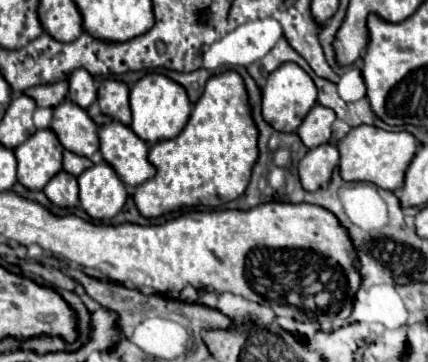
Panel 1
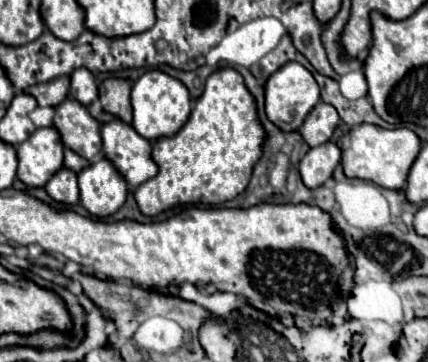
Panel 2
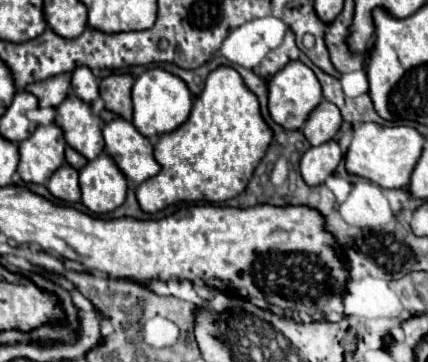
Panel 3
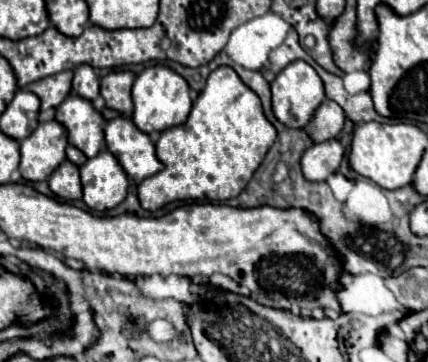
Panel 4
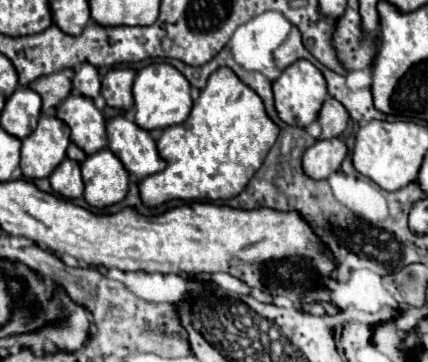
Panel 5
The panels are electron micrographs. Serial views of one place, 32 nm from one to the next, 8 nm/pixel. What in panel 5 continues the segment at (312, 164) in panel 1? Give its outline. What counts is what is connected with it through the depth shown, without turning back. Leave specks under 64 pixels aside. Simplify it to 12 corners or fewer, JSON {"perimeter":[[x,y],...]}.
{"perimeter":[[342,138],[318,140],[304,152],[304,174],[324,180],[340,168]]}

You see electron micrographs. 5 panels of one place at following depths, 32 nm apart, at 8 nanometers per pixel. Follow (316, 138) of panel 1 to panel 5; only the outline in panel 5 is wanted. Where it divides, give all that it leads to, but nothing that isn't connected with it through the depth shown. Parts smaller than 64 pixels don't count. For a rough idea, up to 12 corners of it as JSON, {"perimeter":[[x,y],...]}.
{"perimeter":[[324,100],[316,122],[318,140],[342,134],[348,112],[338,100]]}

